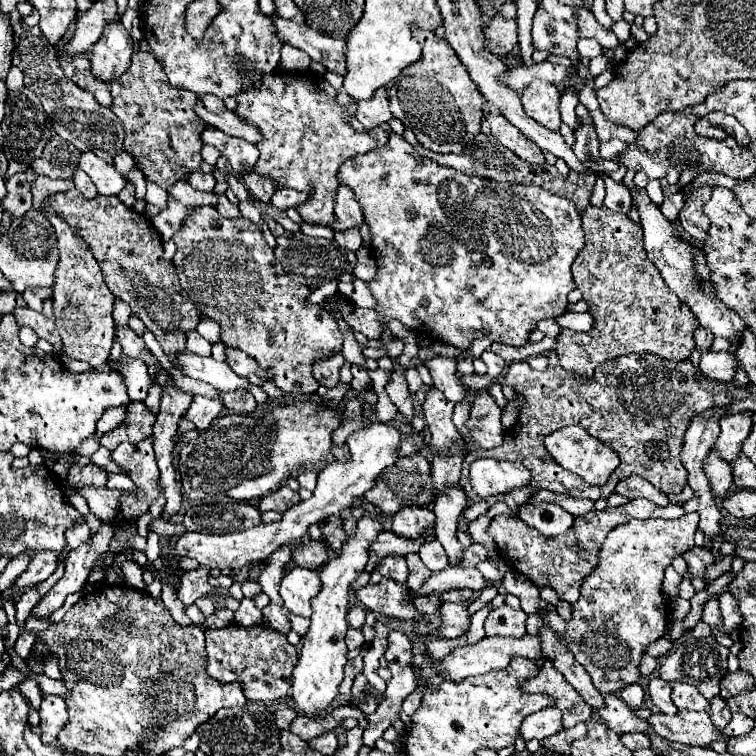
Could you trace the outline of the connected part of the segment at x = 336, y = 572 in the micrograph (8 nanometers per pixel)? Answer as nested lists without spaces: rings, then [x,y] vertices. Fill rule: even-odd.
[[[362,517],[358,521],[358,531],[354,537],[348,537],[344,543],[342,555],[332,557],[322,569],[322,591],[312,599],[312,625],[304,637],[304,645],[300,651],[298,665],[294,667],[294,679],[292,679],[292,699],[294,705],[300,709],[306,717],[320,717],[326,713],[326,709],[332,705],[334,697],[338,695],[338,687],[344,679],[344,665],[346,665],[346,643],[344,635],[348,631],[348,589],[352,581],[362,573],[368,561],[368,545],[376,539],[376,535],[382,531],[382,521],[376,517]]]

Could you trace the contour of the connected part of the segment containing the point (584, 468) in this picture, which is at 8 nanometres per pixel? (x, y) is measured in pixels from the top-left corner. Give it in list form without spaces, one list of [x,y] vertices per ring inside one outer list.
[[[566,427],[566,429],[558,429],[556,433],[548,435],[544,439],[544,445],[546,445],[546,451],[552,455],[552,459],[566,471],[582,477],[588,485],[604,485],[612,471],[618,467],[618,455],[616,451],[612,451],[606,443],[602,441],[596,441],[594,437],[588,435],[586,429],[582,427]]]

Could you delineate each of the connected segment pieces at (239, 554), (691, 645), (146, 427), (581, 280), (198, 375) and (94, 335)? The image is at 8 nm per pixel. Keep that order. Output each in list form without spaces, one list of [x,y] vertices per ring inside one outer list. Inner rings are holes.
[[[372,423],[370,427],[364,427],[356,433],[352,433],[346,439],[346,445],[352,453],[352,459],[348,463],[328,463],[320,475],[318,485],[314,489],[312,499],[302,501],[294,507],[290,507],[282,521],[278,523],[266,523],[258,525],[240,533],[230,535],[204,535],[204,533],[184,533],[176,541],[176,553],[180,557],[196,559],[204,567],[216,567],[216,569],[240,569],[246,563],[252,561],[264,561],[268,555],[272,555],[282,545],[296,545],[300,539],[306,537],[308,527],[320,521],[326,521],[330,515],[340,515],[342,509],[352,507],[354,497],[364,495],[364,491],[374,487],[376,477],[382,473],[384,467],[396,463],[396,449],[400,445],[400,431],[394,425],[386,423]]]
[[[684,633],[680,639],[674,641],[674,651],[664,659],[662,667],[658,669],[660,677],[668,683],[692,683],[698,687],[698,691],[706,697],[712,699],[714,695],[718,695],[718,683],[720,679],[726,675],[726,659],[728,659],[728,649],[724,645],[720,645],[714,637],[708,639],[696,639],[692,633]]]
[[[131,401],[126,407],[124,423],[104,433],[100,437],[100,445],[104,445],[108,451],[114,451],[124,441],[140,443],[142,439],[150,437],[155,422],[156,415],[142,401]]]
[[[590,205],[582,213],[582,227],[586,235],[586,245],[572,263],[572,275],[574,275],[576,287],[582,291],[584,301],[588,303],[588,313],[592,315],[594,325],[586,333],[576,333],[570,329],[560,331],[554,347],[554,351],[558,353],[560,365],[566,371],[592,377],[594,369],[600,363],[608,359],[616,359],[626,353],[634,353],[634,355],[652,353],[668,361],[686,361],[694,351],[694,331],[698,327],[696,317],[692,315],[692,309],[688,307],[688,303],[680,299],[674,291],[670,291],[658,267],[646,257],[640,225],[632,223],[626,213],[614,213],[604,205],[602,207]]]
[[[184,349],[178,351],[174,357],[174,365],[178,369],[182,369],[184,375],[192,377],[192,379],[200,379],[210,383],[212,387],[216,387],[218,391],[236,391],[236,389],[248,389],[258,403],[268,403],[270,397],[260,389],[260,387],[252,387],[248,383],[248,379],[238,377],[226,363],[220,363],[212,357],[198,357],[192,355],[192,351]]]
[[[50,211],[44,213],[52,227],[56,229],[58,237],[58,267],[56,267],[56,283],[54,283],[54,317],[56,317],[56,329],[62,335],[64,353],[70,359],[86,361],[92,367],[104,365],[104,361],[110,355],[112,341],[114,341],[114,321],[112,321],[112,307],[114,307],[114,295],[108,291],[100,265],[96,259],[92,259],[92,253],[84,247],[82,239],[74,235],[74,231],[64,223],[58,215],[52,215]]]

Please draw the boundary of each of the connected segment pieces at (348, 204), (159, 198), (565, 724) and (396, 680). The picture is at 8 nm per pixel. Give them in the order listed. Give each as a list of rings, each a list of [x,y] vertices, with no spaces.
[[[338,187],[336,193],[336,205],[334,205],[334,223],[330,223],[328,227],[332,231],[344,231],[350,227],[358,227],[364,223],[362,217],[362,207],[358,205],[358,201],[354,199],[354,193],[348,187]]]
[[[146,181],[146,187],[148,187],[148,191],[146,191],[146,201],[152,203],[152,205],[156,205],[158,209],[164,209],[164,207],[166,207],[166,197],[168,197],[168,193],[166,193],[164,189],[160,189],[160,185],[156,185],[156,183],[152,183],[152,181]]]
[[[544,655],[536,661],[540,671],[522,683],[524,693],[544,693],[552,697],[552,707],[558,707],[562,711],[562,729],[570,729],[580,721],[588,721],[594,711],[592,707],[578,695],[576,689],[570,687],[570,683],[564,679],[562,673],[558,673],[550,659]]]
[[[392,631],[390,637],[388,637],[388,649],[384,653],[386,661],[388,661],[388,669],[392,671],[392,679],[388,681],[388,687],[384,691],[384,701],[378,705],[376,713],[374,715],[368,715],[368,727],[364,729],[364,737],[362,737],[362,745],[366,747],[374,747],[374,743],[382,737],[382,733],[386,731],[386,727],[392,725],[392,721],[398,717],[400,709],[402,709],[402,701],[404,697],[408,697],[414,689],[416,689],[416,679],[414,679],[414,673],[412,673],[412,639],[402,633],[402,631]]]

